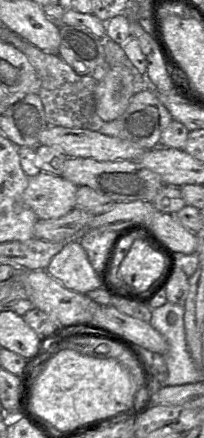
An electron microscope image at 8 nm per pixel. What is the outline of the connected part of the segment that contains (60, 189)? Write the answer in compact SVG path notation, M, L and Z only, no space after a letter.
M40 172L30 177L24 201L38 219L56 219L76 207L78 186L62 176Z

